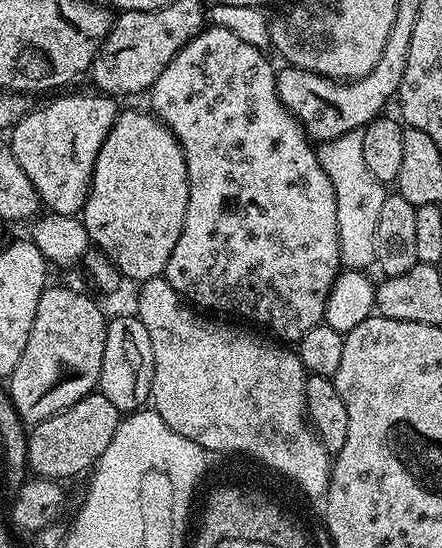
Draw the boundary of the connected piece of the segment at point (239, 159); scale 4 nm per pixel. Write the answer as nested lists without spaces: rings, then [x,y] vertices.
[[[208,25],[168,62],[166,69],[162,69],[162,77],[154,81],[150,92],[153,107],[151,110],[156,118],[165,123],[174,133],[186,157],[186,177],[188,178],[186,221],[182,225],[178,245],[174,245],[174,253],[170,253],[170,261],[166,265],[163,278],[167,279],[168,284],[176,290],[176,294],[189,304],[200,309],[207,309],[212,313],[219,313],[224,317],[231,317],[236,321],[243,321],[253,328],[263,329],[269,336],[285,344],[296,345],[302,337],[306,337],[306,333],[310,333],[310,329],[325,322],[324,310],[327,307],[327,298],[330,297],[331,289],[342,271],[340,242],[338,241],[338,205],[334,197],[334,185],[330,177],[326,177],[326,169],[322,169],[318,161],[313,140],[309,139],[307,133],[304,132],[304,126],[282,105],[276,88],[277,68],[272,67],[271,61],[264,55],[267,54],[261,48],[246,45],[246,41],[234,37],[230,29]]]

